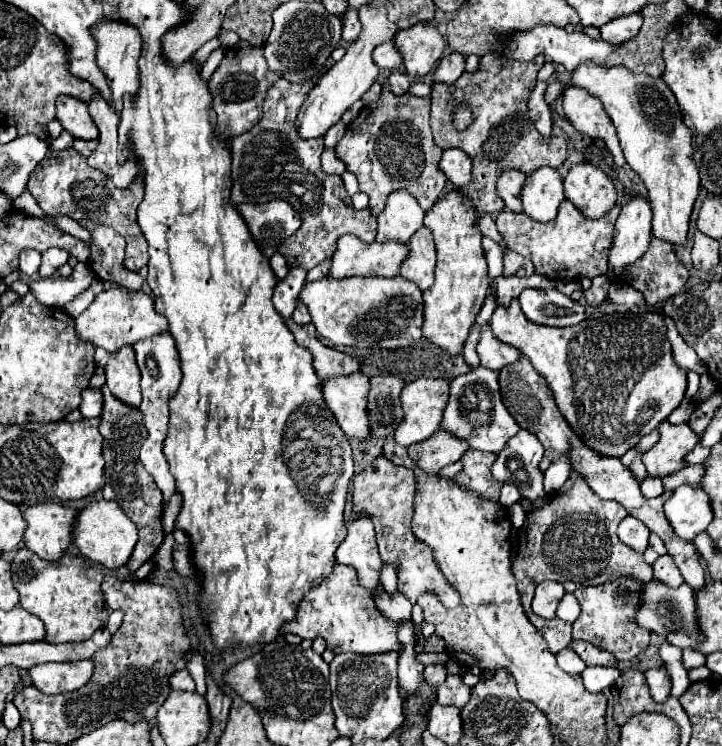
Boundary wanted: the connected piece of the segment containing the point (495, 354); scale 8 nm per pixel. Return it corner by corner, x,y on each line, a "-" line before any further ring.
485,326
481,332
481,340
477,344
477,354
479,354
481,366
491,368
491,370
501,370
521,358
521,352
517,352
517,348
513,348
509,344
499,342
491,334
489,326

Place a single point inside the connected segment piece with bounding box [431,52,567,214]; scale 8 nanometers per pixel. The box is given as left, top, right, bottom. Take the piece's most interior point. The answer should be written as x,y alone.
501,137

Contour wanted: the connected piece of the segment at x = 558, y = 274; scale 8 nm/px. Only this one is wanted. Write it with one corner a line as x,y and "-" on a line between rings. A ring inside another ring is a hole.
565,200
559,208
559,214
553,222
537,222
525,214
515,214
503,210
497,216
497,230
505,238
511,250
529,258
535,264
535,272
547,276
551,280
579,280
583,276
595,278
599,274
607,274
609,268
609,248
613,242
613,226
619,216
621,204
615,204
601,220
589,220
581,216
569,200

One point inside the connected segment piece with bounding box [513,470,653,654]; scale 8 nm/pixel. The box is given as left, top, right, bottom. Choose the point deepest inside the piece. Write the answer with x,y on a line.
577,529

